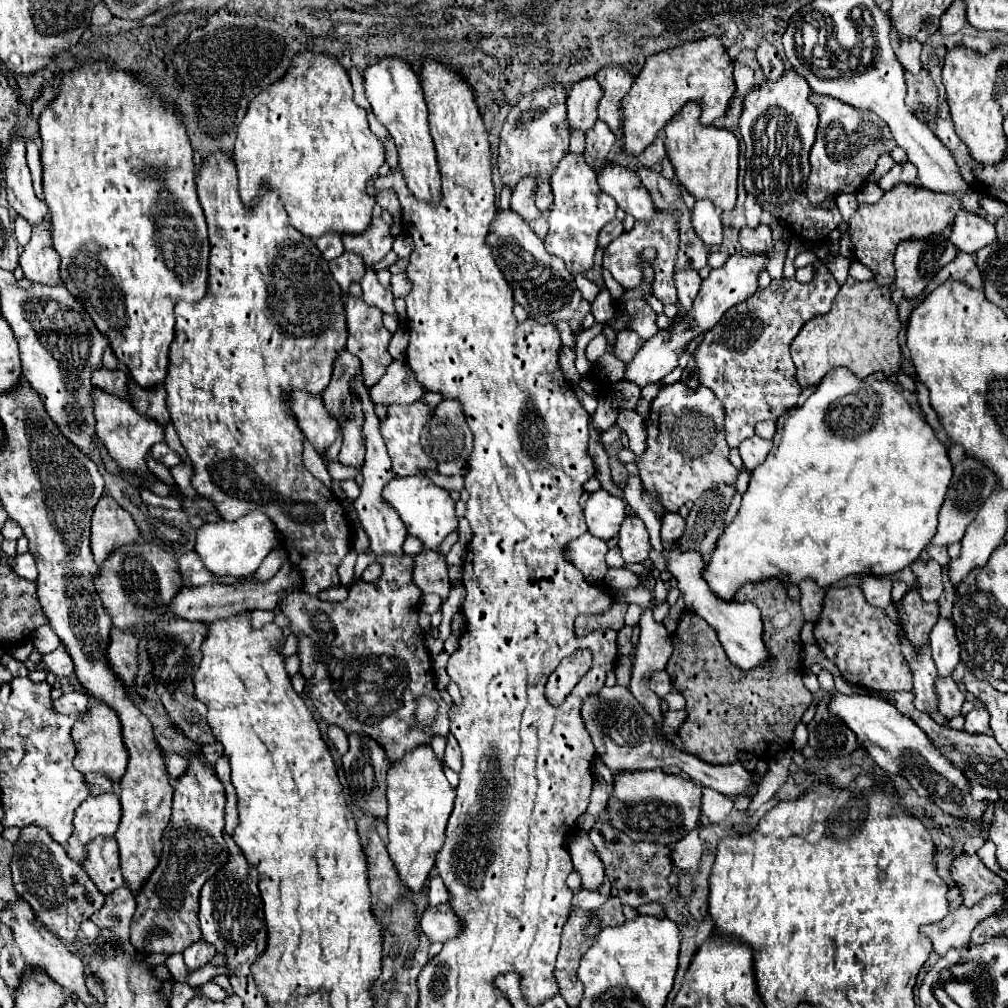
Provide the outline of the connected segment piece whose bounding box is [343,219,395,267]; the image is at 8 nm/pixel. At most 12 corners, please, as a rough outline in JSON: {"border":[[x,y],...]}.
{"border":[[373,219],[365,235],[343,237],[345,251],[373,267],[393,249],[389,227]]}

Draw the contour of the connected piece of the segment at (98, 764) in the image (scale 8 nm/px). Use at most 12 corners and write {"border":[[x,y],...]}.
{"border":[[97,703],[73,727],[75,769],[117,785],[127,767],[119,717]]}

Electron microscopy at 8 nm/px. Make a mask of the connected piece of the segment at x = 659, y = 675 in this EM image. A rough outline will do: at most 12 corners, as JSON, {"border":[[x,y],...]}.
{"border":[[657,671],[649,683],[659,697],[673,689],[667,671]]}

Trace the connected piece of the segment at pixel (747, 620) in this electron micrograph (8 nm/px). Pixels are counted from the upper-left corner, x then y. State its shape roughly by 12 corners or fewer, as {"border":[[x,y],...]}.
{"border":[[695,551],[663,555],[687,609],[745,671],[771,661],[753,603],[717,599]]}

